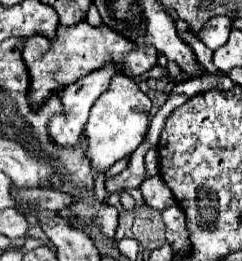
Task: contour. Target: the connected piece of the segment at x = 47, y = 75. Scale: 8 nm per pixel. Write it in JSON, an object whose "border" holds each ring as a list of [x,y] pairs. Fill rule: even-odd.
{"border":[[[80,20],[78,24],[74,24],[70,28],[58,26],[56,38],[50,42],[50,48],[40,58],[36,58],[34,48],[32,50],[26,48],[22,56],[24,56],[24,62],[30,72],[30,104],[34,106],[34,110],[46,100],[46,96],[50,96],[50,92],[66,88],[68,84],[76,82],[78,78],[98,70],[106,62],[120,64],[124,68],[126,76],[130,76],[130,78],[146,74],[158,62],[158,52],[154,46],[138,50],[138,46],[132,40],[124,38],[118,32],[112,32],[112,28],[108,28],[106,24],[92,26],[86,20]]]}

